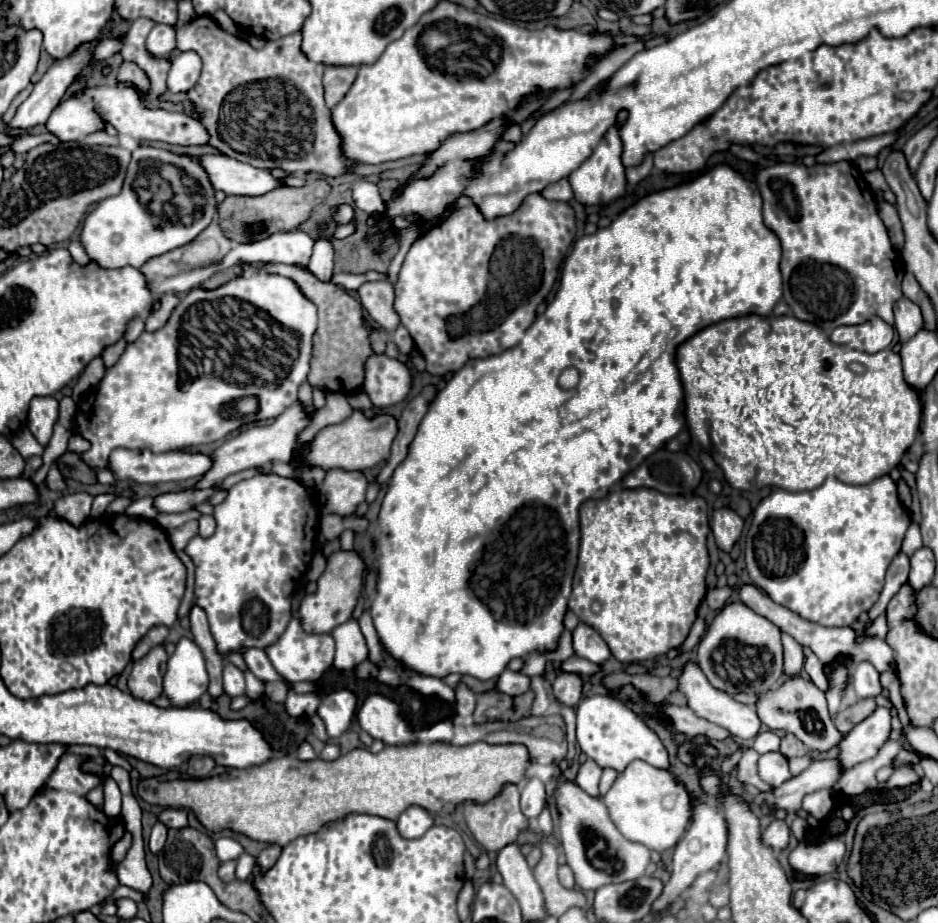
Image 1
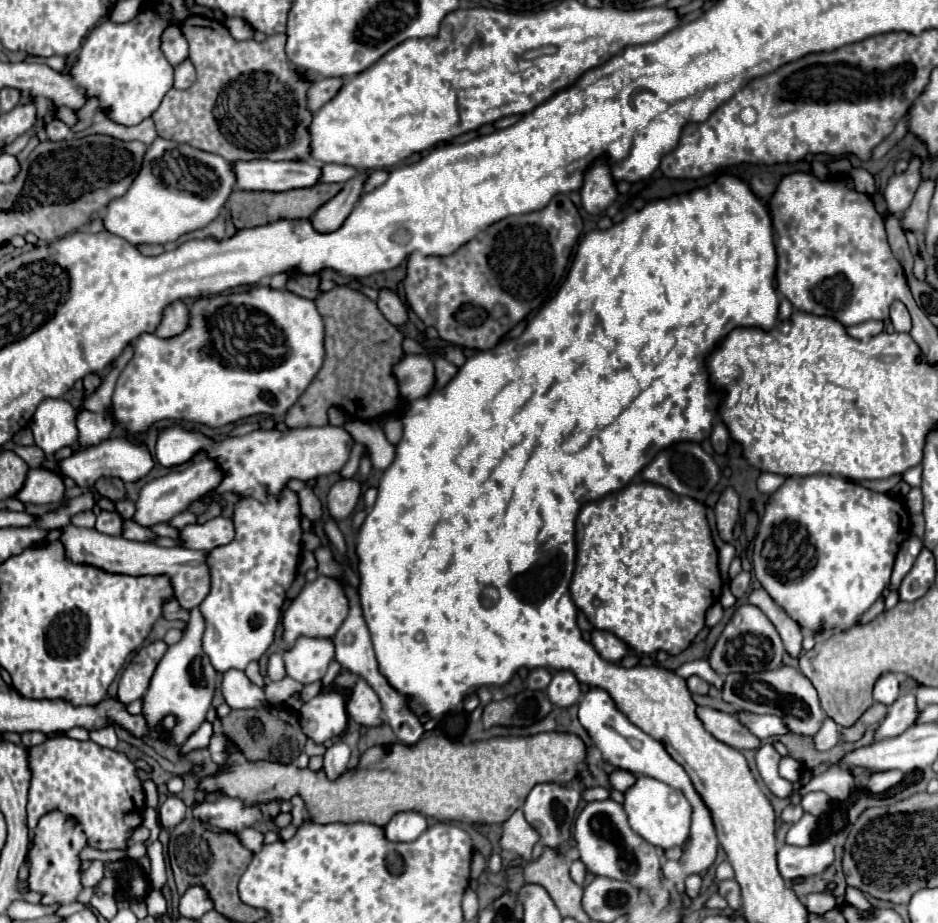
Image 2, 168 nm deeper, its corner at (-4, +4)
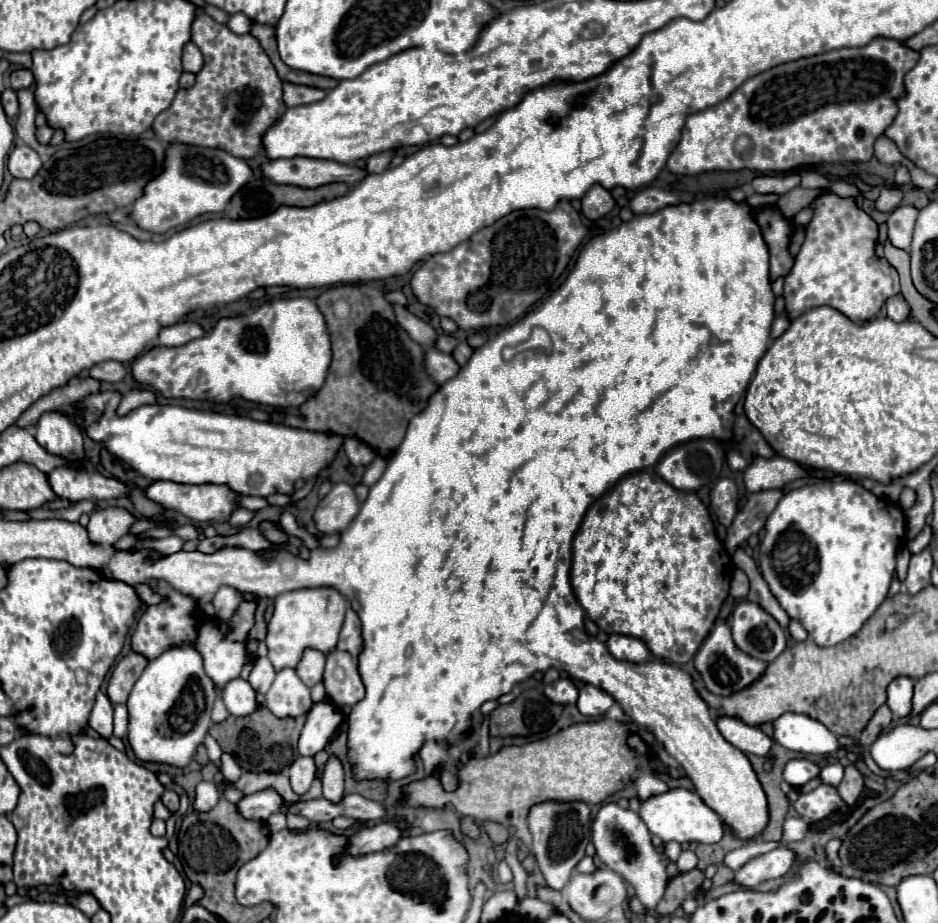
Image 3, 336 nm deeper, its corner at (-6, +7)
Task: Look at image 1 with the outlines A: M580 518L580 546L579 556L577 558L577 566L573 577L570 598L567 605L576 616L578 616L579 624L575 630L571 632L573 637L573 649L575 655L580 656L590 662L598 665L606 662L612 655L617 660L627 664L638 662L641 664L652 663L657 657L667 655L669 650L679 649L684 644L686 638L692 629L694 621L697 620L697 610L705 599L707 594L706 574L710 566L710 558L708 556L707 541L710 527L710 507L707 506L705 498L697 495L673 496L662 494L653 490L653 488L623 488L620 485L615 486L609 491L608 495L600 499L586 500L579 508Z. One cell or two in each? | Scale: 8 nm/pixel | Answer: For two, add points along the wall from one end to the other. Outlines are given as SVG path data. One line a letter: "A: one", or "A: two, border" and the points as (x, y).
A: two, border (580, 622), (587, 623), (605, 641), (612, 654)

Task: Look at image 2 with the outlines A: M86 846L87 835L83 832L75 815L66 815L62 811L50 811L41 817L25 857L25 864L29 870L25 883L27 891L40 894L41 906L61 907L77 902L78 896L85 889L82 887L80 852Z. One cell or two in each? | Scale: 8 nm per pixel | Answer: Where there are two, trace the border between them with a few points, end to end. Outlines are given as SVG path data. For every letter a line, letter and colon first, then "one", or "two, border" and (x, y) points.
A: one

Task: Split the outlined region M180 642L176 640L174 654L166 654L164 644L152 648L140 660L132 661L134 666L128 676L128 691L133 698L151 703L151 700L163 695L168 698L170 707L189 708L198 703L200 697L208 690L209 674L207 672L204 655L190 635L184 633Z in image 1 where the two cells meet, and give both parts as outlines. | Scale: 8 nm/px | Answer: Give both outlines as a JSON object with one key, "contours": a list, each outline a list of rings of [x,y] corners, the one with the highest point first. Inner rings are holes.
{"contours":[[[[190,635],[176,640],[174,654],[165,664],[162,695],[173,708],[189,708],[208,690],[209,674],[204,655]]],[[[164,644],[152,648],[140,660],[132,661],[134,666],[128,676],[128,691],[133,698],[151,703],[162,695],[165,664],[169,655]]]]}

